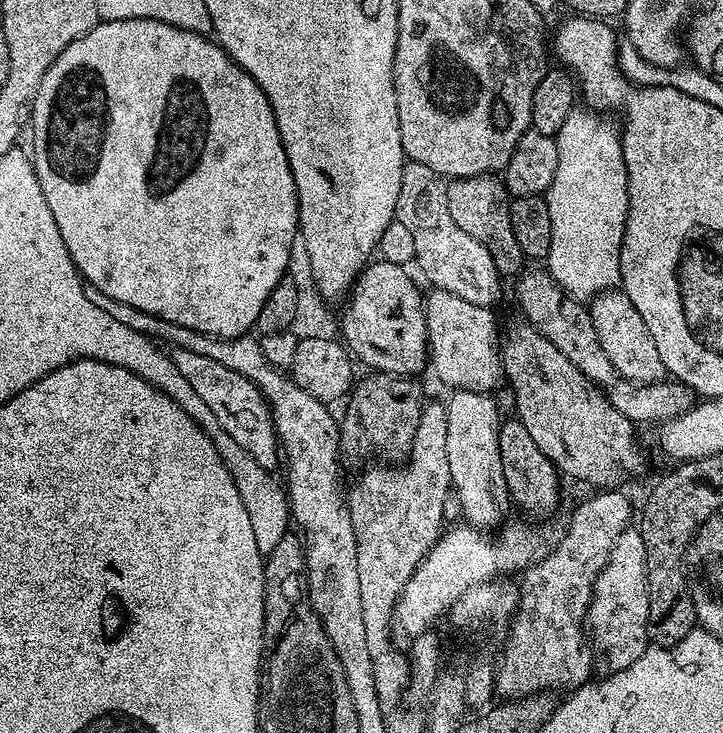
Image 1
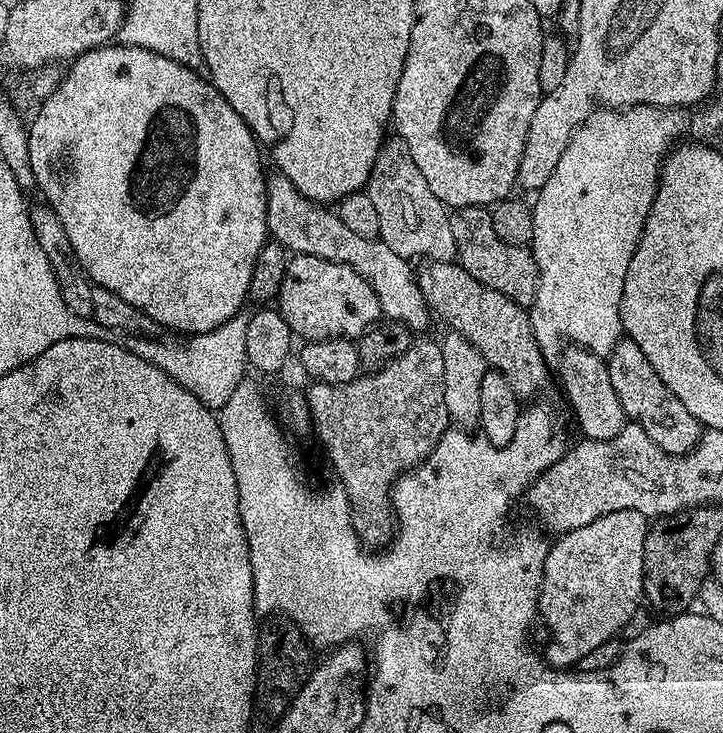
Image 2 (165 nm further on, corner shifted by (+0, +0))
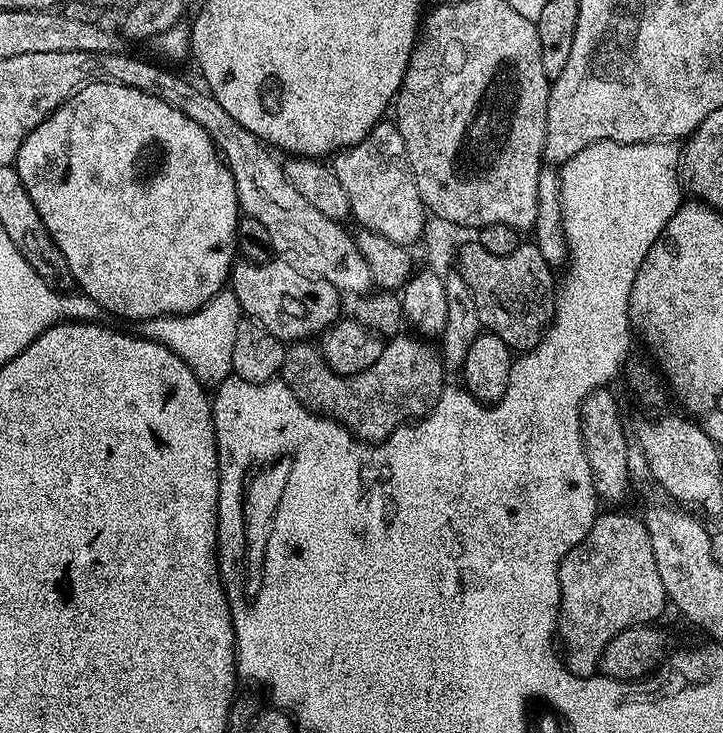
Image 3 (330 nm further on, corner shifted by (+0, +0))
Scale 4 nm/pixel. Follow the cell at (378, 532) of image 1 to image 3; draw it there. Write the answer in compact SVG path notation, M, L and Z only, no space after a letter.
M401 334L391 337L385 343L377 362L353 376L340 376L333 372L315 343L291 343L284 351L279 375L292 390L295 398L312 412L331 417L345 426L357 440L379 442L385 440L395 428L409 423L409 420L419 419L433 407L444 388L442 368L444 369L444 364L435 347L433 350L426 343L407 334Z

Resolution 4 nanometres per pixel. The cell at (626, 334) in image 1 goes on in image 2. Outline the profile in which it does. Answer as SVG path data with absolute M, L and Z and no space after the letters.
M622 338L614 346L612 353L606 357L610 382L614 385L614 394L618 394L618 402L622 402L625 417L642 430L646 430L649 438L656 443L663 452L670 456L684 456L696 447L702 435L702 426L674 398L672 391L654 374L654 366L646 362L646 354L638 350L638 346L631 338Z

